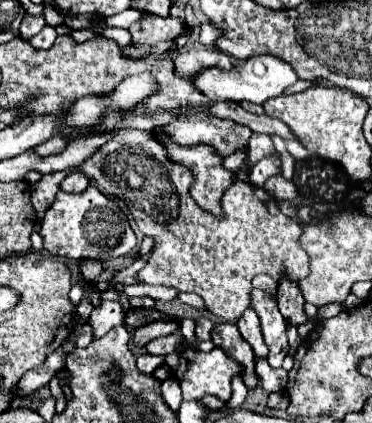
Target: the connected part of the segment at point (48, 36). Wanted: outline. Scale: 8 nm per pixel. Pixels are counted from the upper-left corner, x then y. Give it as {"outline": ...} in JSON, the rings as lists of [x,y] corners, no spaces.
{"outline":[[[46,26],[46,28],[42,28],[40,34],[36,34],[36,36],[30,40],[30,44],[32,44],[34,48],[38,48],[38,50],[48,50],[48,48],[54,44],[56,36],[58,36],[56,30],[50,28],[50,26]]]}

